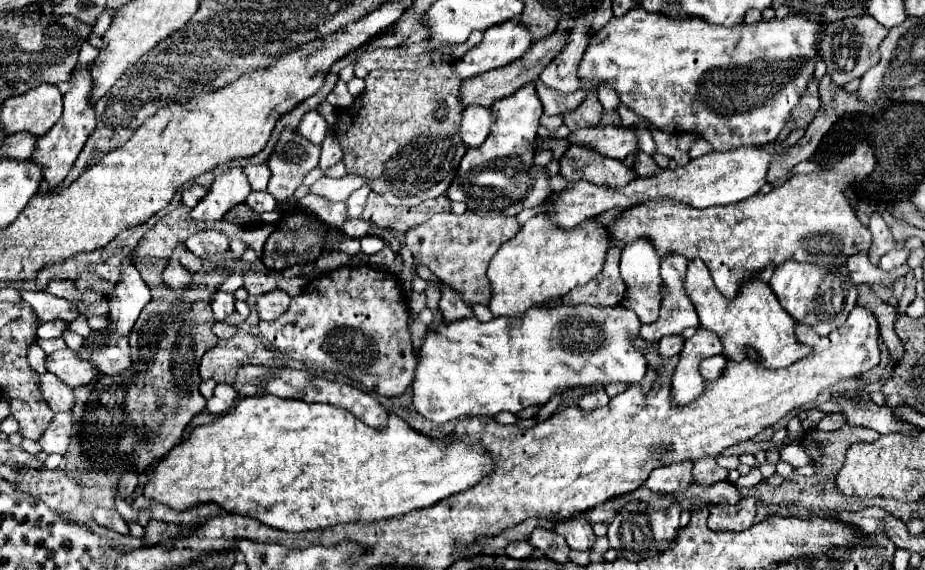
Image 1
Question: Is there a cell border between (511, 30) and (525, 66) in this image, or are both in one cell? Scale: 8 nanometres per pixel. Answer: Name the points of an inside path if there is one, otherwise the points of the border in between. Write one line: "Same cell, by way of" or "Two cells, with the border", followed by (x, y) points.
Two cells, with the border (497, 69), (504, 68), (504, 65), (512, 64), (512, 61), (523, 57), (524, 53), (527, 53), (528, 49), (531, 49), (537, 40)

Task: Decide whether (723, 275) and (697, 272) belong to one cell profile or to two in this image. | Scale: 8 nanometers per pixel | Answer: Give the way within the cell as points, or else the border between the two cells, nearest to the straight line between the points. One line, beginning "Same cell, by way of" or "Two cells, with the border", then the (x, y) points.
Two cells, with the border (687, 260), (700, 258), (704, 261), (716, 287), (730, 299), (734, 298), (736, 293), (739, 292), (741, 284), (746, 283), (753, 276), (759, 275)

